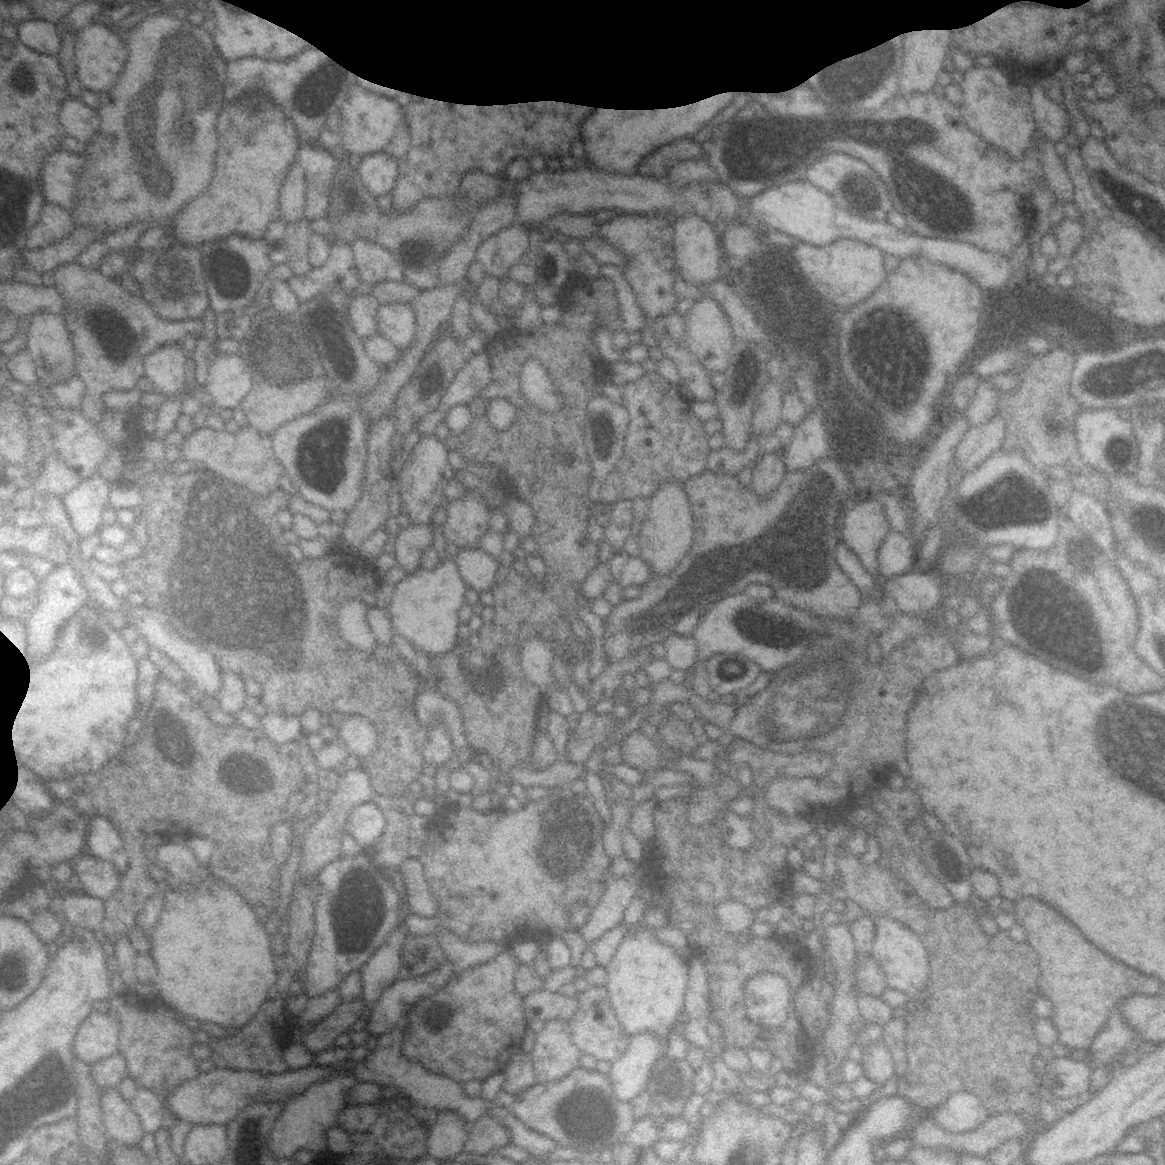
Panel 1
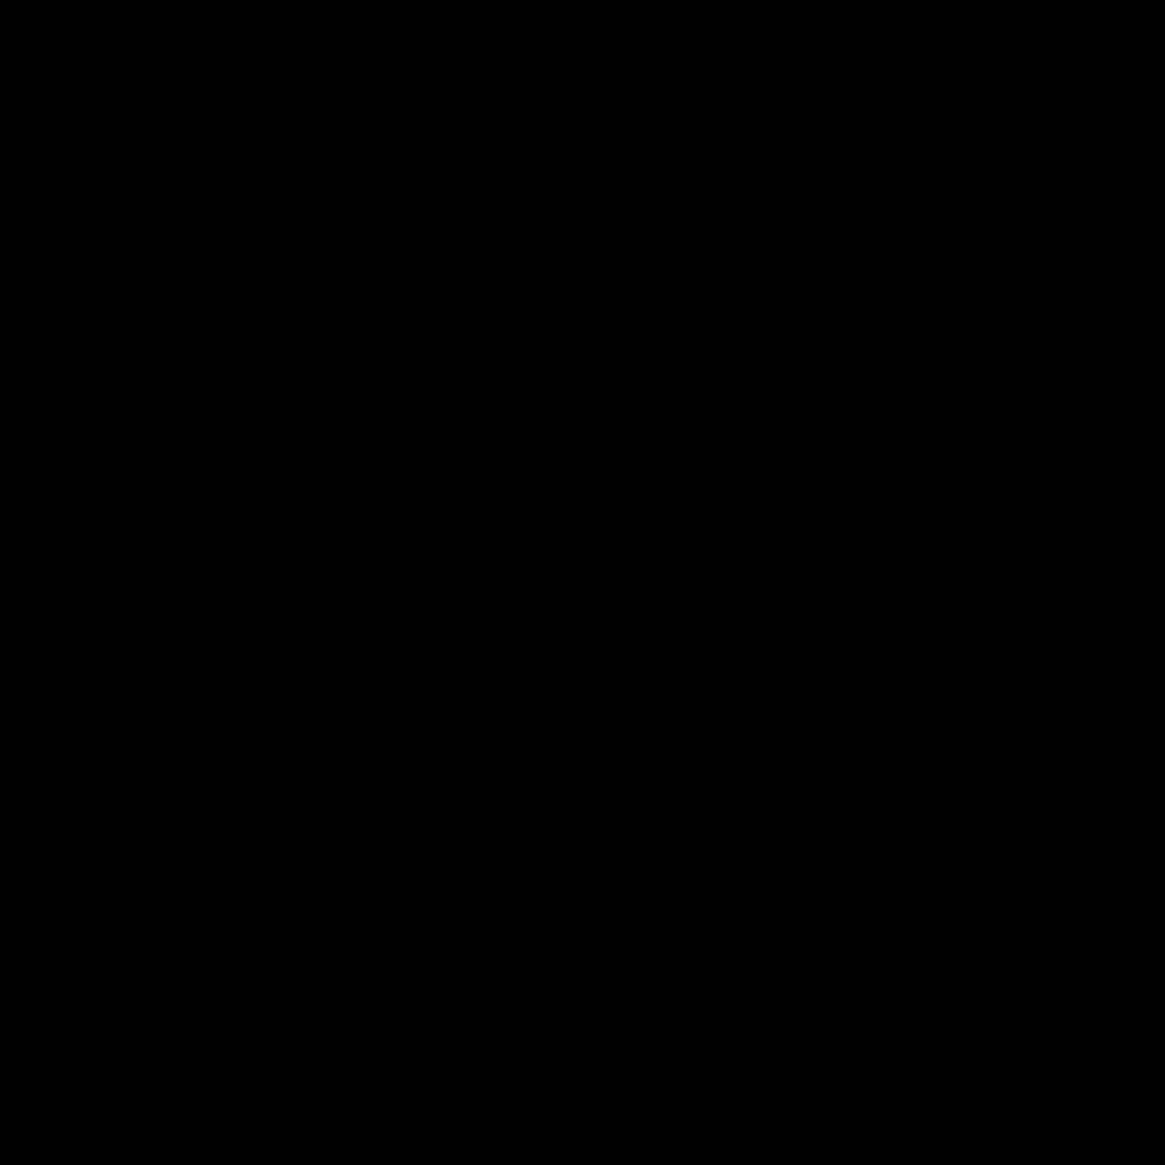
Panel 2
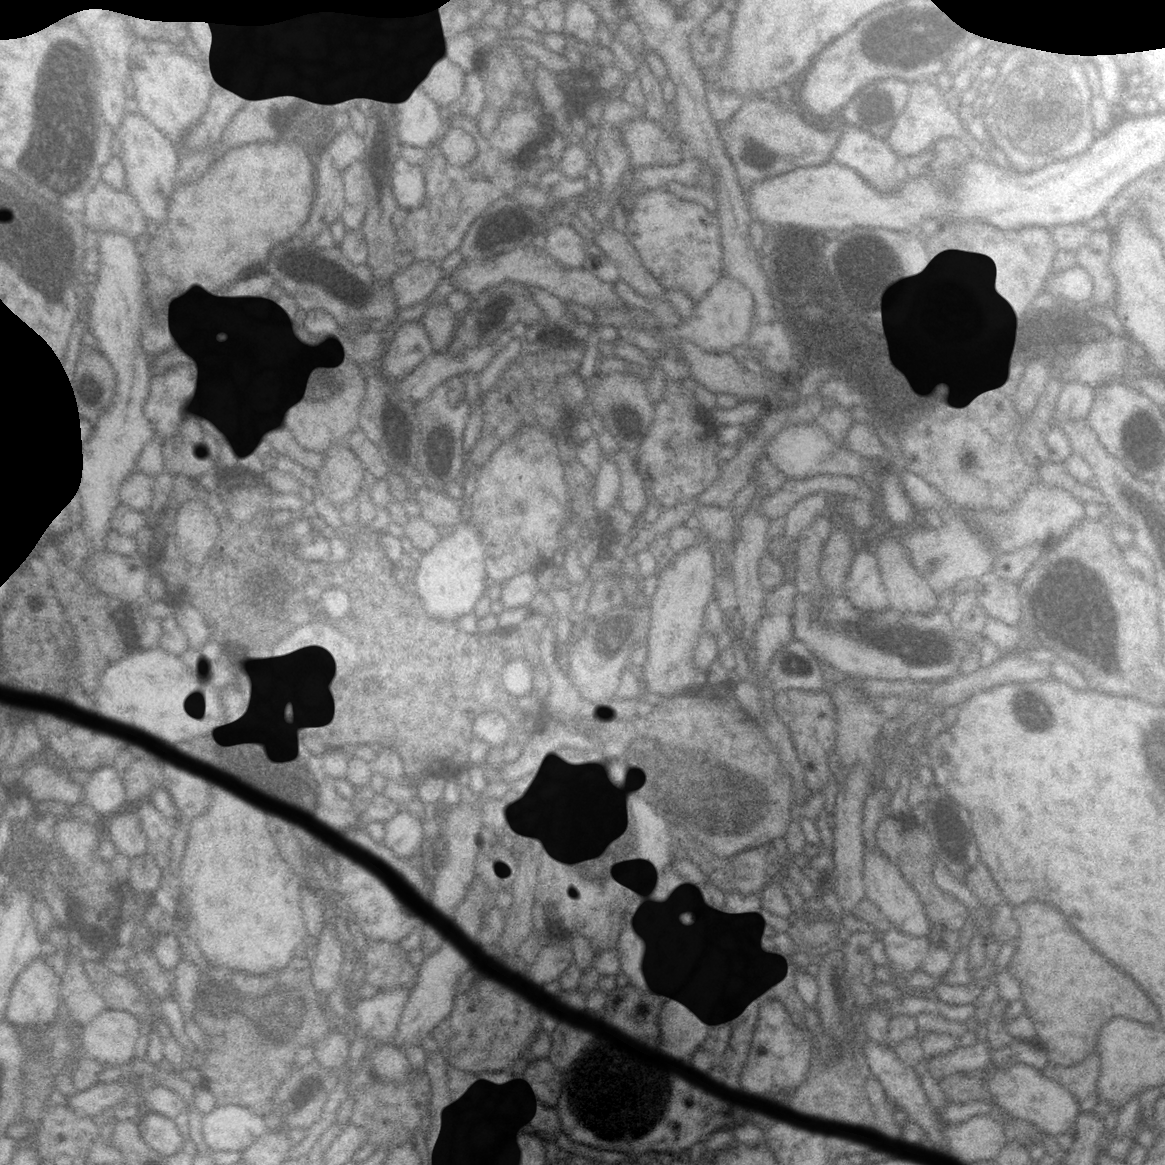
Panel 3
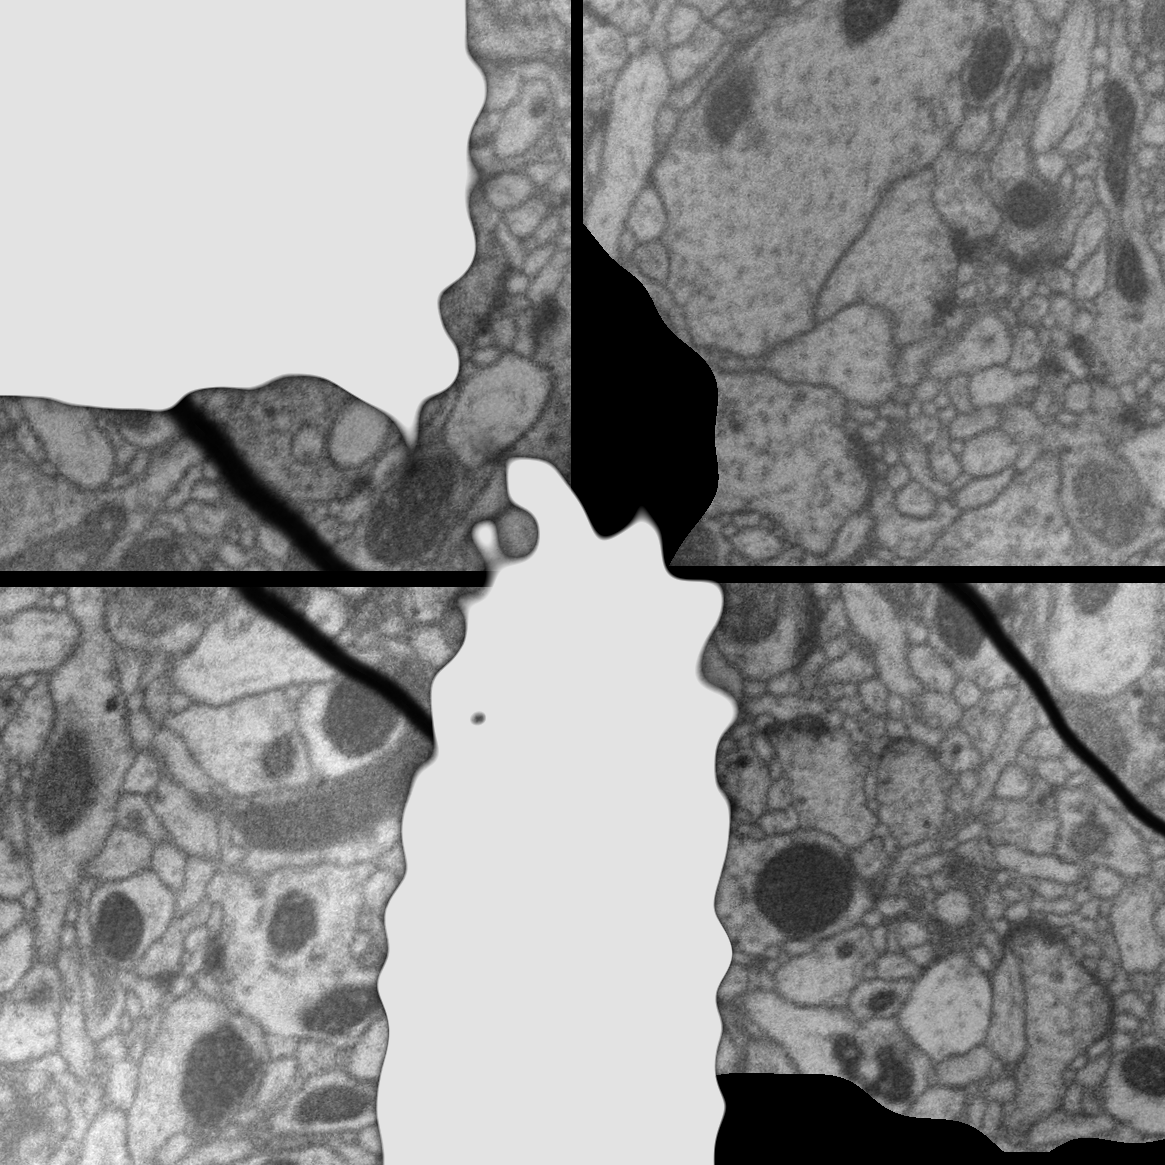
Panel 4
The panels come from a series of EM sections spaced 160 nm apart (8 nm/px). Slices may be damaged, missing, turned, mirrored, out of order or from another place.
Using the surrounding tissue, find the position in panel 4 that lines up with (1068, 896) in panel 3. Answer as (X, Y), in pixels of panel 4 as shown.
(870, 187)

